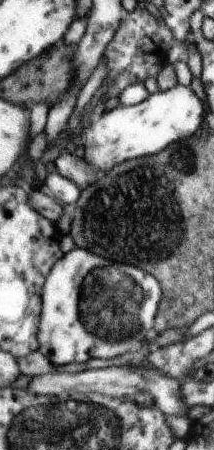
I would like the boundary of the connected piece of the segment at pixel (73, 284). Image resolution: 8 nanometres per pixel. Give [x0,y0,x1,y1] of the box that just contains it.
[37,246,162,365]

